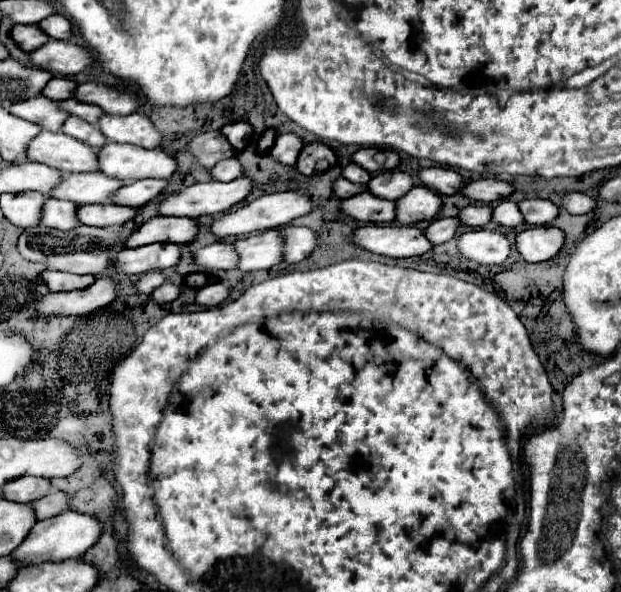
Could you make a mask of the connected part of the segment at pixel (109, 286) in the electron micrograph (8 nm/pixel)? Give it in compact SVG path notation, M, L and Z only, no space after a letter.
M109 277L95 279L95 285L87 289L75 289L75 291L59 291L59 293L47 293L39 299L37 305L37 317L75 317L75 315L89 315L95 309L101 309L109 305L117 297L115 283Z

